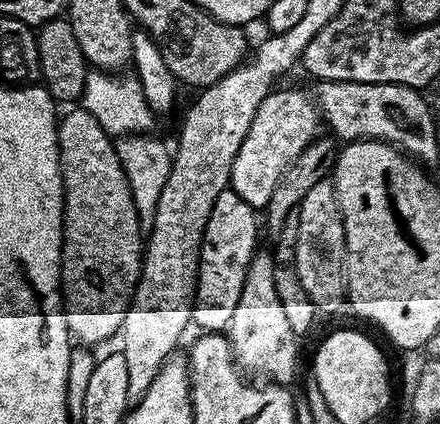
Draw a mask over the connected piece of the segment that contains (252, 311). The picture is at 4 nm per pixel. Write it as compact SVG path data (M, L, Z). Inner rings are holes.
M255 251L254 257L250 259L240 303L236 305L236 314L232 314L228 339L239 369L247 373L267 372L270 375L267 377L283 386L291 383L289 380L298 368L299 341L292 326L288 326L288 317L284 314L284 306L280 306L280 298L276 298L274 258L269 251Z

